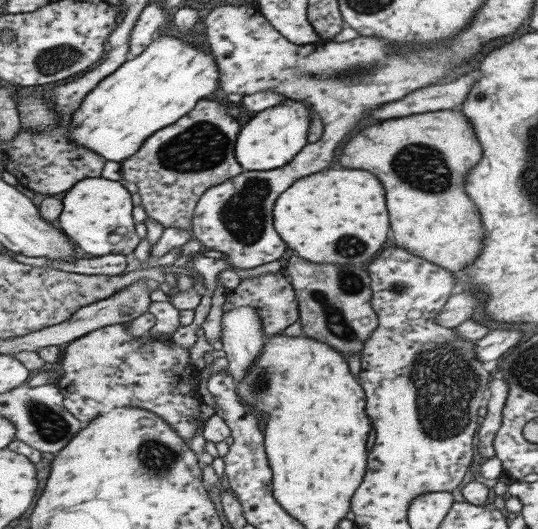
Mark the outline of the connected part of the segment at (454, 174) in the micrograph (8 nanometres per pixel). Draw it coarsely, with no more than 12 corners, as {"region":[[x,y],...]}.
{"region":[[459,112],[365,128],[339,164],[385,184],[392,244],[455,272],[481,252]]}

